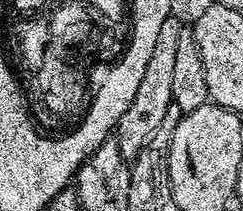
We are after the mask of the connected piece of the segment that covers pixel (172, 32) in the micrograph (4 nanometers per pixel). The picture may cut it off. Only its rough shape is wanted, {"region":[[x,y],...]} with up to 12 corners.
{"region":[[184,23],[161,24],[133,104],[115,125],[134,160],[173,110],[173,71]]}

